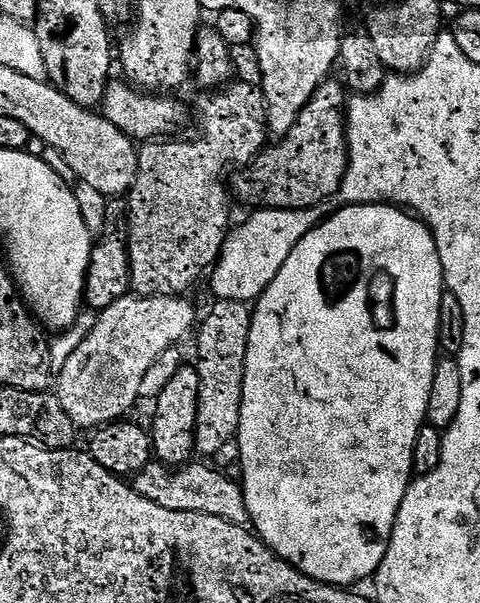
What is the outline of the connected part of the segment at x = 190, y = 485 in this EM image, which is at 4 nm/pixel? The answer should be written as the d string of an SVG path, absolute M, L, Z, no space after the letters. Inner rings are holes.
M152 460L145 464L133 476L133 488L145 500L153 500L153 504L161 504L161 508L169 508L173 512L205 512L205 516L221 516L229 524L247 526L250 523L249 508L245 504L242 485L230 478L230 473L206 466L203 462L192 460L182 466L166 466L164 462Z

